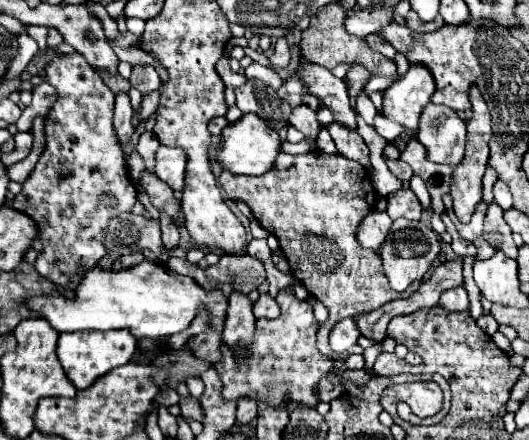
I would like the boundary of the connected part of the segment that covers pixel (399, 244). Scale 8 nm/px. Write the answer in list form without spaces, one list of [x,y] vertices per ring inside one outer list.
[[[433,229],[389,231],[387,239],[381,245],[383,271],[385,271],[389,283],[395,291],[405,291],[415,279],[423,279],[427,275],[431,263],[437,259],[437,255],[439,255],[439,239],[437,239],[437,233]]]

